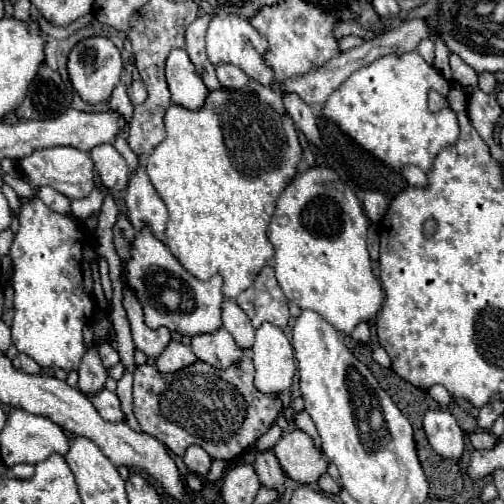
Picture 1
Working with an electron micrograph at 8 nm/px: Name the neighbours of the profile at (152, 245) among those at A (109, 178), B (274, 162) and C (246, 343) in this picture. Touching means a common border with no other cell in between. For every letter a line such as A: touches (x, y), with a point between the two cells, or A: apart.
A: apart
B: touches (193, 274)
C: touches (221, 313)

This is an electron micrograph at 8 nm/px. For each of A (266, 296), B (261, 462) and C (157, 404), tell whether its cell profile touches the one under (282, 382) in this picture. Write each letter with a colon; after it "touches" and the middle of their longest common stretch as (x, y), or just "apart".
A: touches (271, 323)
B: apart
C: touches (253, 379)

